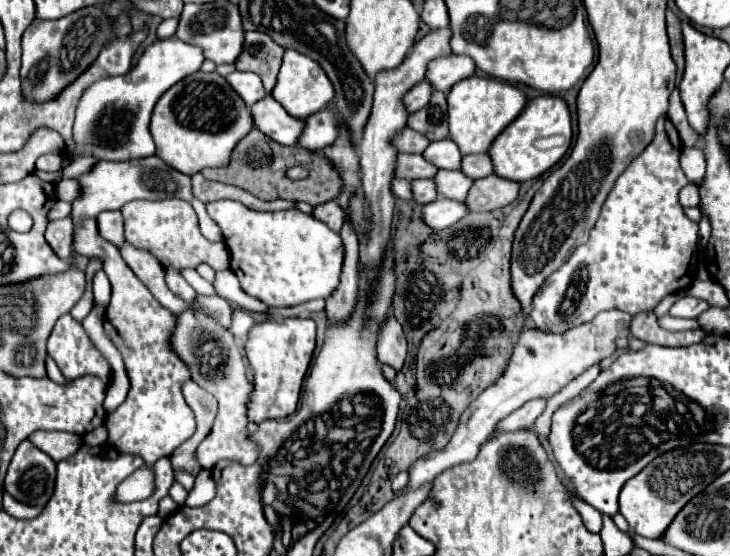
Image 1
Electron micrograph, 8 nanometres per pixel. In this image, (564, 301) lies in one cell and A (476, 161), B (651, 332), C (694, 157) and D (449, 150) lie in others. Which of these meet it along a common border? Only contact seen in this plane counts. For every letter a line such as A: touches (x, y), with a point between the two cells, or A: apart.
A: apart
B: touches (642, 312)
C: touches (682, 168)
D: apart

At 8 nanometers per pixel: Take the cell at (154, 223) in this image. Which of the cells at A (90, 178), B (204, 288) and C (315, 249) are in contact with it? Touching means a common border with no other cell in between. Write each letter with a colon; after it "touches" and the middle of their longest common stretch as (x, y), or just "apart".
A: touches (184, 200)
B: touches (186, 280)
C: touches (228, 252)

